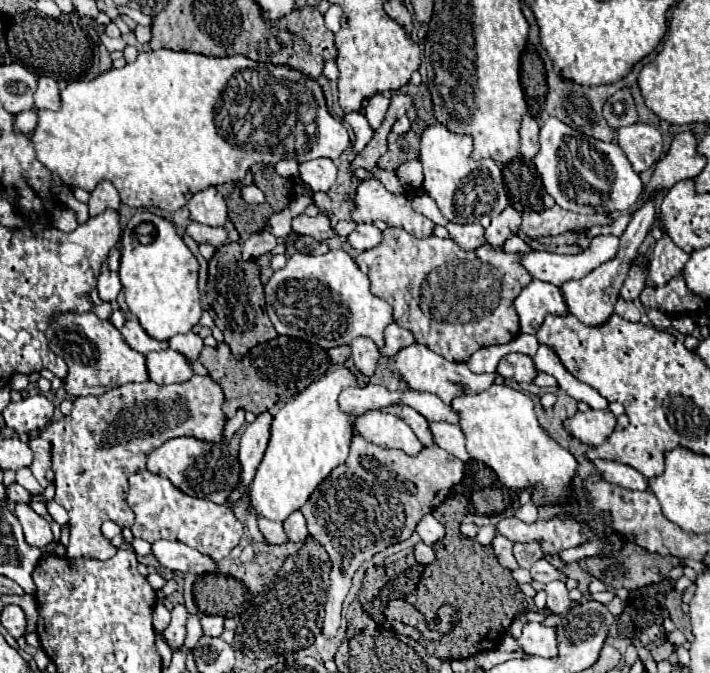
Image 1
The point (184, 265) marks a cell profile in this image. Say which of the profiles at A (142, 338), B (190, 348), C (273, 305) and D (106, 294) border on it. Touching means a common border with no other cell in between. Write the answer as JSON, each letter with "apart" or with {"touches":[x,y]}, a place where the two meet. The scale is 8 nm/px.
{"A":{"touches":[146,330]},"B":{"touches":[179,333]},"C":"apart","D":{"touches":[120,280]}}

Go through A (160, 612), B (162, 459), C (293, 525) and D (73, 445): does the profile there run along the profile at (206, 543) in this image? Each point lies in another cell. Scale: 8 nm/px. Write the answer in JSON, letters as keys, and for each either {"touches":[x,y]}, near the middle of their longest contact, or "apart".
{"A":"apart","B":{"touches":[181,490]},"C":"apart","D":{"touches":[127,494]}}

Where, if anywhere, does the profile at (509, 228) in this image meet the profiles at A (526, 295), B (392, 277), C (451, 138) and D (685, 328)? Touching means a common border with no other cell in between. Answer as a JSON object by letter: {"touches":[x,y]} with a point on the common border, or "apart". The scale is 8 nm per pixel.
{"A":"apart","B":{"touches":[492,245]},"C":{"touches":[495,216]},"D":"apart"}

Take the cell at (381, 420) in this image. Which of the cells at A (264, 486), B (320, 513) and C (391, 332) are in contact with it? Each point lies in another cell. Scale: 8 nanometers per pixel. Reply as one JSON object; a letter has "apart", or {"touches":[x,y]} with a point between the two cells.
{"A":{"touches":[354,424]},"B":{"touches":[389,448]},"C":"apart"}

